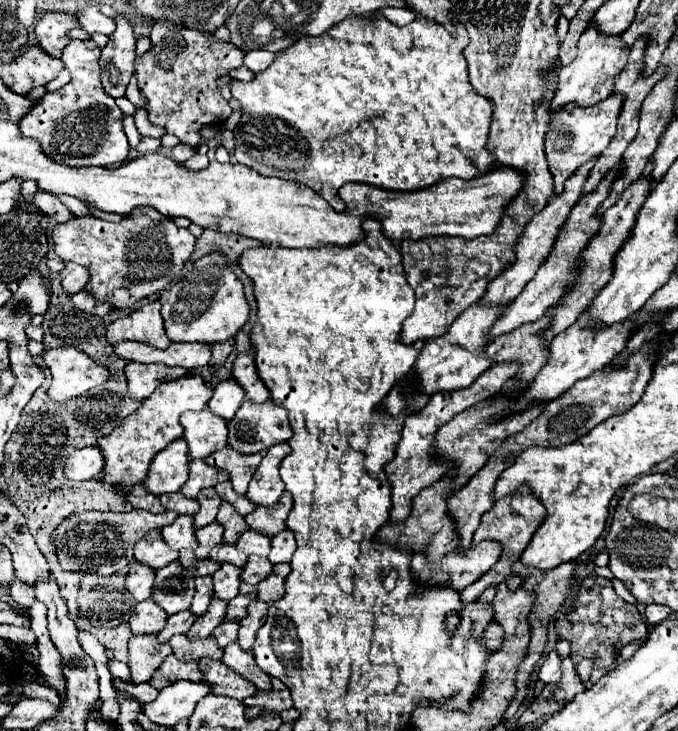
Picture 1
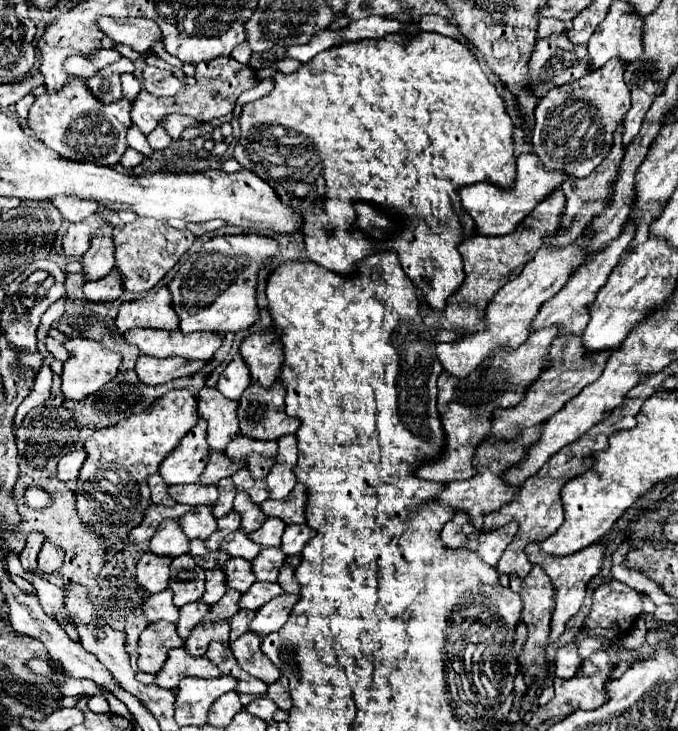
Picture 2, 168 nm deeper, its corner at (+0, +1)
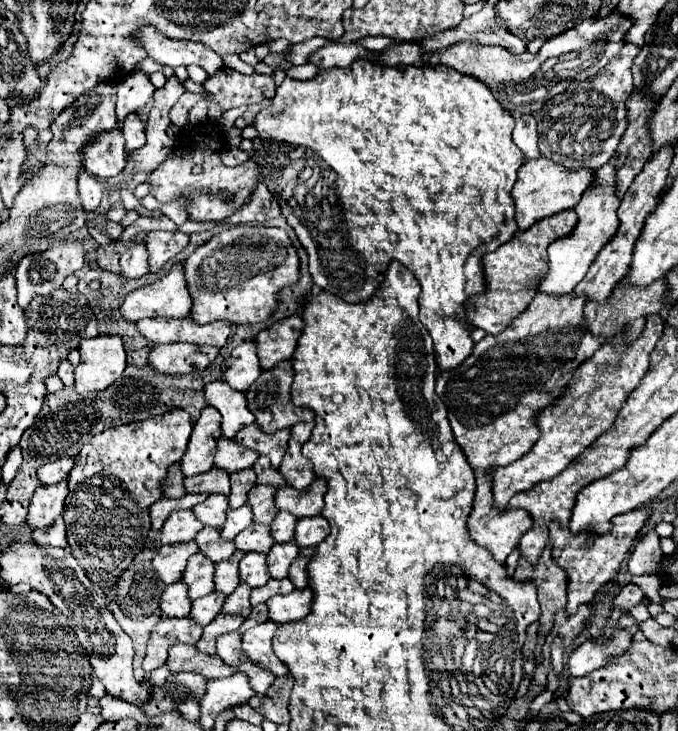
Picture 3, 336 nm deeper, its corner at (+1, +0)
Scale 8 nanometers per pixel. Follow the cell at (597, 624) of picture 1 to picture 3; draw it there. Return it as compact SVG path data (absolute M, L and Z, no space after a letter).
M628 584L628 586L624 586L622 592L616 596L614 608L626 608L626 610L630 610L630 608L636 606L642 598L644 598L642 588L636 586L636 584Z

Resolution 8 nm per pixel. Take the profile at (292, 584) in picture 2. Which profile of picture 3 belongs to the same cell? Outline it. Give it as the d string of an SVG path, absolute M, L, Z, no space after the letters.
M302 548L300 550L300 556L294 560L294 564L290 566L290 574L288 578L294 582L296 589L304 589L308 586L308 575L306 572L306 567L310 558L314 556L316 548Z

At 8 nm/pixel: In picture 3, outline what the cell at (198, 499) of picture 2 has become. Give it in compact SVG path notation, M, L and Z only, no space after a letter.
M212 468L210 472L202 472L198 476L190 476L184 480L186 490L190 494L230 494L230 480L228 472L222 472L218 468Z

